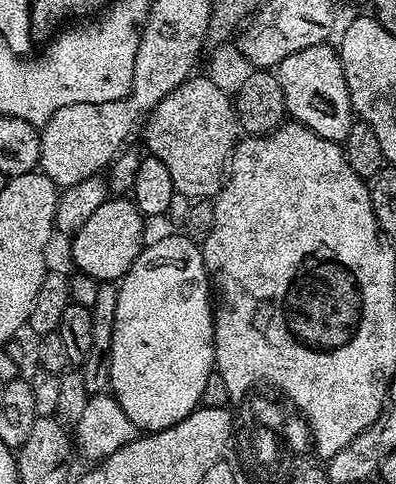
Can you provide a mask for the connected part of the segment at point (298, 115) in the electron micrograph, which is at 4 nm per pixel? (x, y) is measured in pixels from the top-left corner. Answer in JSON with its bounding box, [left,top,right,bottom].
[277,43,353,140]

